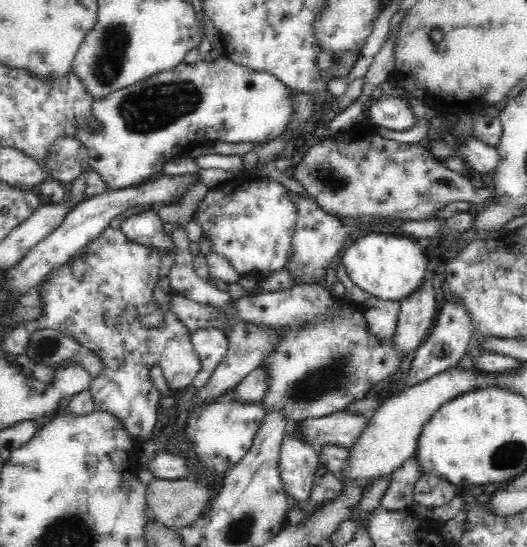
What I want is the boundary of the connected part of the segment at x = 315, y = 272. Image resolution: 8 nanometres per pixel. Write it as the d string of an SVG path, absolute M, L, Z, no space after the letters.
M290 190L288 196L296 204L298 217L290 246L292 253L286 266L284 266L284 270L288 270L298 281L295 286L322 286L326 288L327 269L342 248L345 248L346 242L349 241L347 237L348 228L341 219L325 214L301 193Z

